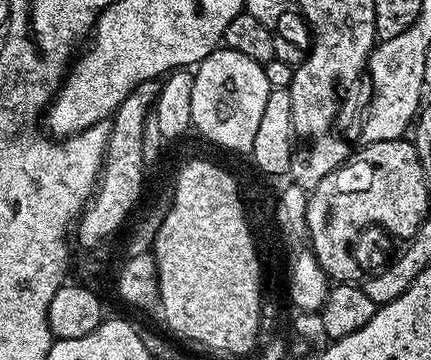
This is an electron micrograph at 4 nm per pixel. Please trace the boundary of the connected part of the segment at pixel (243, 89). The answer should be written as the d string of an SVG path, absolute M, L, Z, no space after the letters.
M223 46L217 47L205 60L200 61L194 72L192 84L192 128L195 131L200 131L210 143L217 144L220 148L229 148L232 152L247 153L254 142L254 134L258 134L258 122L262 122L262 110L266 110L266 98L268 97L269 91L266 74L264 73L264 65L254 62L250 58L246 58L246 54L238 54L234 50Z

